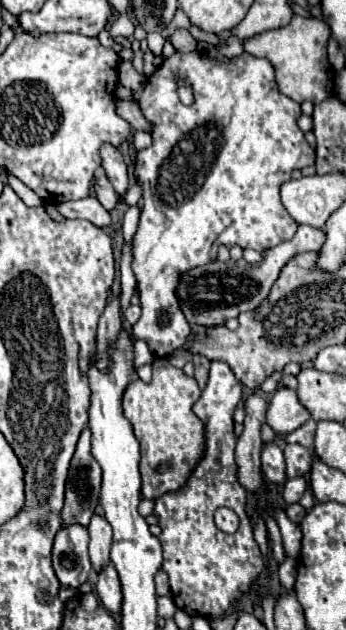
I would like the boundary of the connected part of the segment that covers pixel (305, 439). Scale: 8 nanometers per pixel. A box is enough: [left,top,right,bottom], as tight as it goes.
[283,418,317,448]

